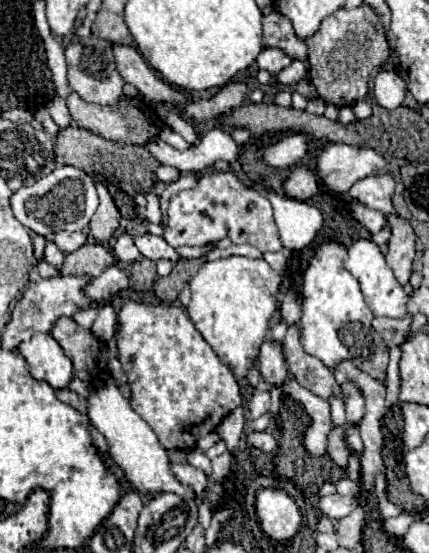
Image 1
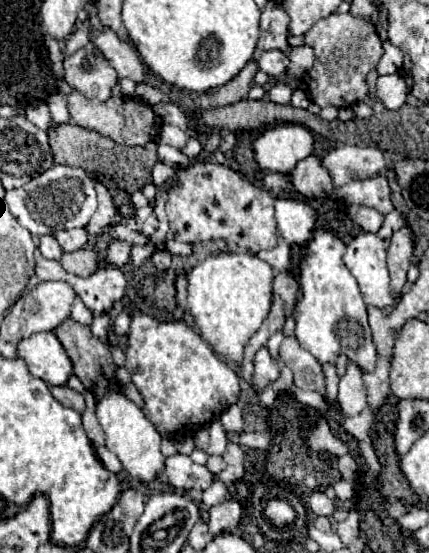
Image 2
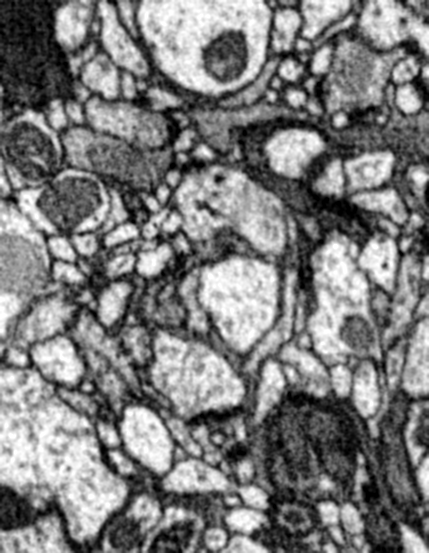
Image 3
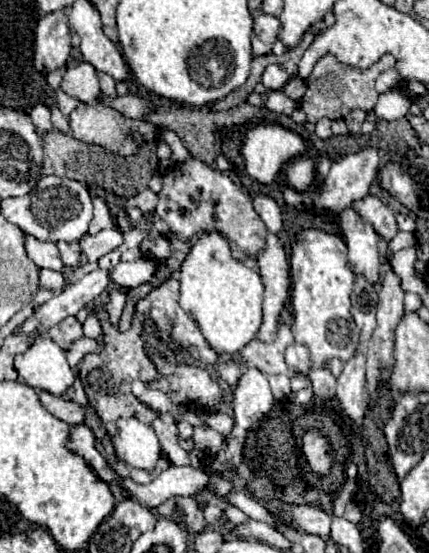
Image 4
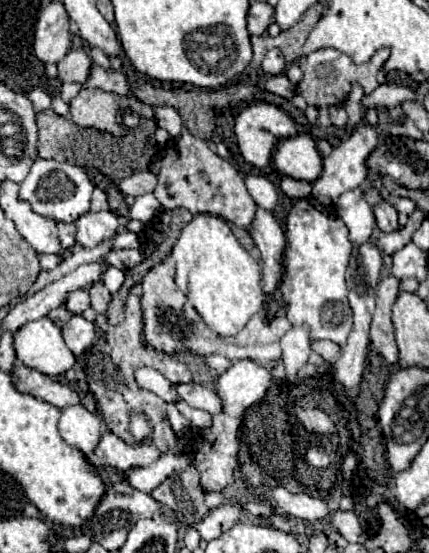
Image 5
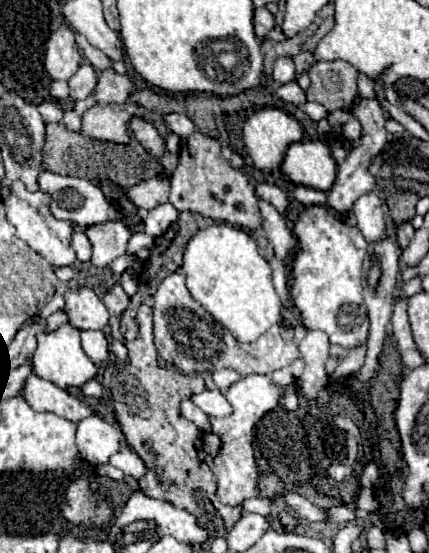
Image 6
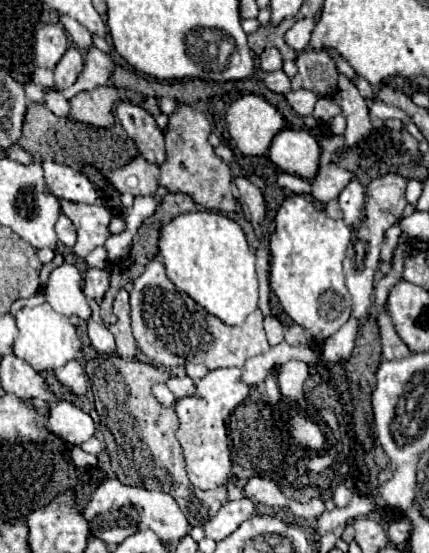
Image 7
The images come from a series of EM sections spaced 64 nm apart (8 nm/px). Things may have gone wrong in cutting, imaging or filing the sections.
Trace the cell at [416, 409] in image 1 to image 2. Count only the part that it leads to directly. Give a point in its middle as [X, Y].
[416, 417]

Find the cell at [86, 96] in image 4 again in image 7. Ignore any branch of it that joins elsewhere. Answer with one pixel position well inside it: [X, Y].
[67, 72]

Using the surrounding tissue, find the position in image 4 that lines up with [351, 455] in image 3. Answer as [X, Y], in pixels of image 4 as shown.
[339, 461]

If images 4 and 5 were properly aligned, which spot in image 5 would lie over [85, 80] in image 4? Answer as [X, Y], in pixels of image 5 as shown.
[85, 65]

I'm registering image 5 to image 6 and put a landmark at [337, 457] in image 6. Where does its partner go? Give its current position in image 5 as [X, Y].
[316, 449]

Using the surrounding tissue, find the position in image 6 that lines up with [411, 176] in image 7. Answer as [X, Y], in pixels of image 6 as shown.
[425, 182]

